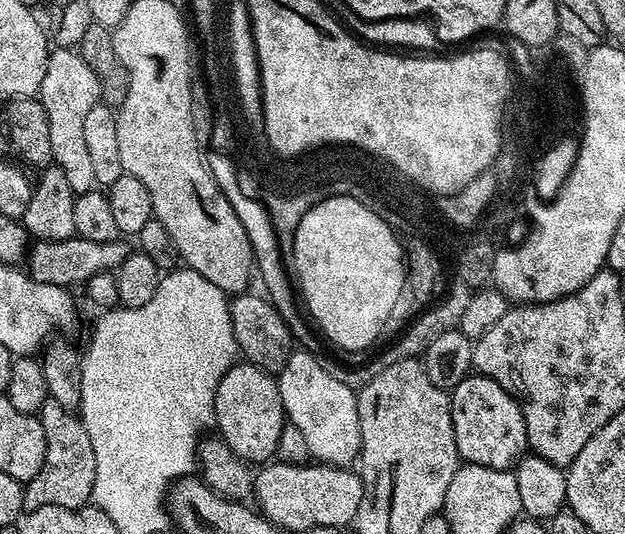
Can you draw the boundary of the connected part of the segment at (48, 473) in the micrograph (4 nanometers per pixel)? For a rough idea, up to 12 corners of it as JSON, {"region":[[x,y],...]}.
{"region":[[48,399],[42,470],[24,507],[83,508],[94,490],[94,445],[79,415]]}

